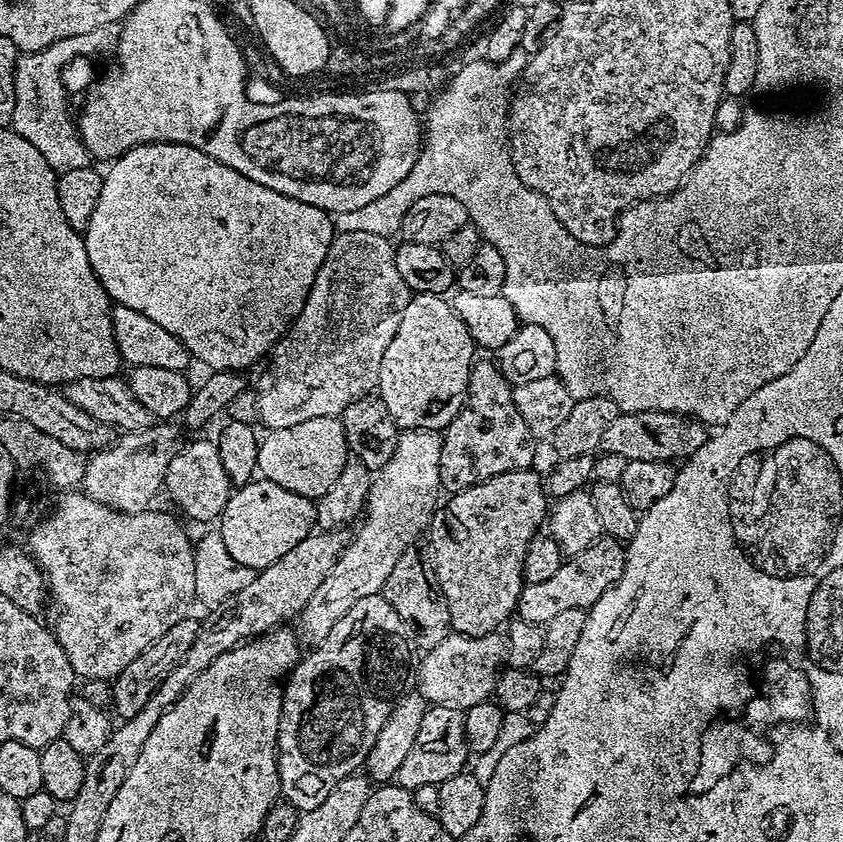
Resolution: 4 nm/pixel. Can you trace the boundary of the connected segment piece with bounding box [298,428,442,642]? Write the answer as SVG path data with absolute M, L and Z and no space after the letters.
M410 428L401 431L390 462L386 462L386 466L379 468L373 475L366 515L359 521L361 524L356 537L345 543L338 562L334 562L322 586L314 590L310 602L306 602L300 612L298 632L305 641L324 640L326 634L330 634L330 630L338 626L338 618L342 618L346 610L350 610L350 606L358 602L358 598L383 593L386 578L390 578L390 570L394 570L394 562L398 562L400 555L417 543L416 535L431 525L442 496L441 439L441 433L431 428Z

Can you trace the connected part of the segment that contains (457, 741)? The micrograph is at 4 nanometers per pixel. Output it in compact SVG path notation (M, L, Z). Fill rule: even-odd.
M441 704L428 707L422 718L422 727L418 730L418 738L414 738L414 746L410 746L402 766L398 766L395 783L402 788L415 790L418 786L440 785L446 782L446 778L454 778L454 774L465 771L470 760L470 749L466 738L464 715L459 708Z

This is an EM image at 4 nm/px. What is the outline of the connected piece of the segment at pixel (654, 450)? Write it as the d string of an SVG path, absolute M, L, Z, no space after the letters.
M621 412L602 433L599 451L619 454L634 462L676 462L692 456L698 446L707 442L709 435L709 429L699 420L689 419L678 412Z

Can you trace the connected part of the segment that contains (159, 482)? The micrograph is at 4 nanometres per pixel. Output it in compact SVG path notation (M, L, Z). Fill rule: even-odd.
M153 422L146 430L125 432L113 439L107 448L91 453L82 481L87 496L119 512L146 512L153 507L152 499L161 495L166 466L182 447L181 425L176 422Z

